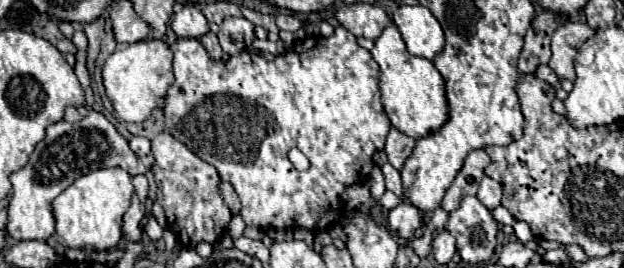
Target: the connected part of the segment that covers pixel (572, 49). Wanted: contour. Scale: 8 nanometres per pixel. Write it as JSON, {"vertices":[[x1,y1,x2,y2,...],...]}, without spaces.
{"vertices":[[563,20,561,26,555,30,551,38,551,60,549,66,555,70,559,78,573,80,575,70,573,70,573,58,581,44,589,38,593,38,595,30,587,22,573,22,573,20]]}

